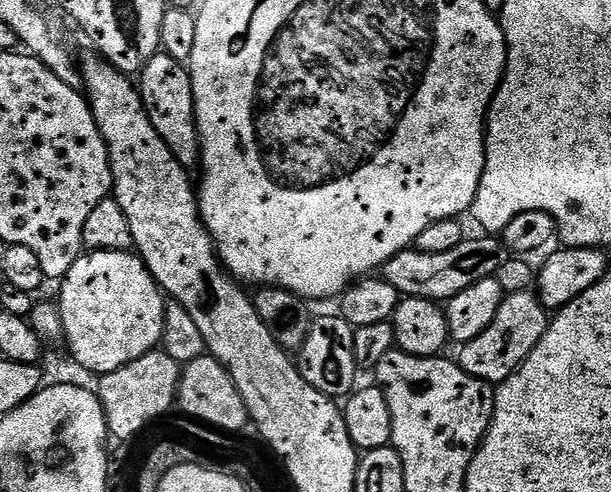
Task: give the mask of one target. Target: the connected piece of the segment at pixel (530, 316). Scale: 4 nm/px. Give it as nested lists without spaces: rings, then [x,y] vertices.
[[[532,290],[506,294],[491,325],[487,325],[487,329],[483,329],[483,333],[479,333],[475,341],[460,348],[459,362],[462,369],[484,383],[504,383],[514,375],[521,362],[531,353],[531,349],[539,345],[543,333],[549,328],[550,318],[550,312]]]

